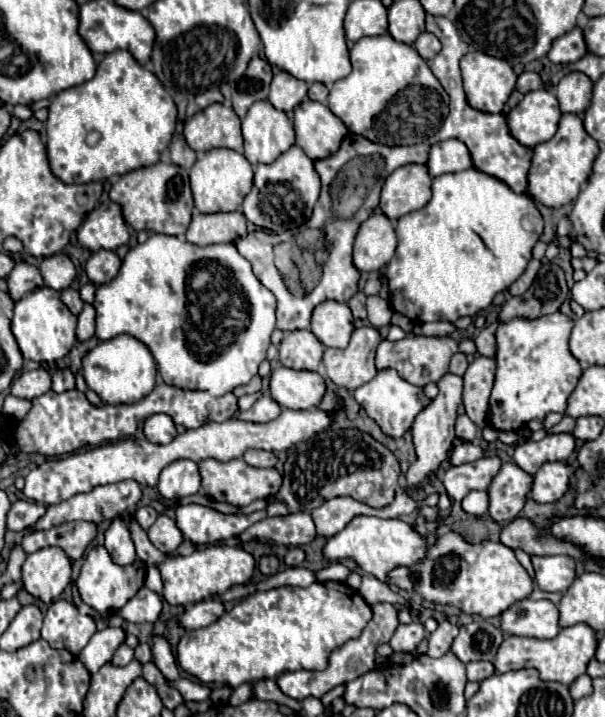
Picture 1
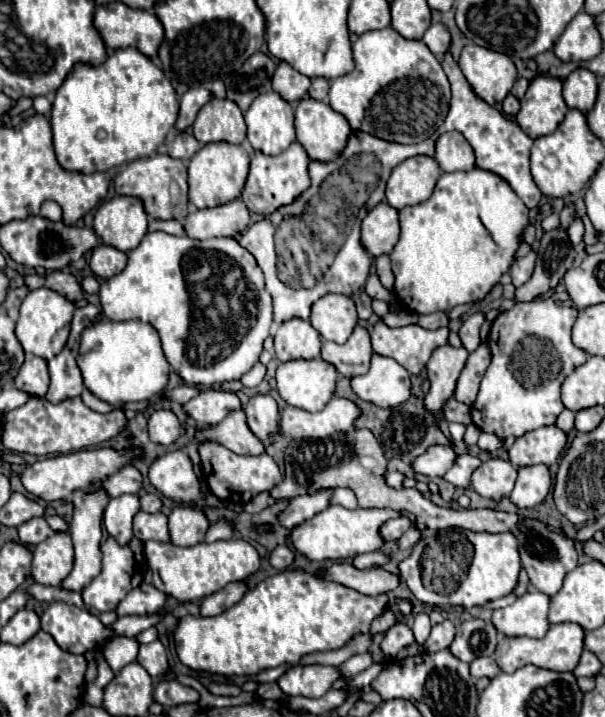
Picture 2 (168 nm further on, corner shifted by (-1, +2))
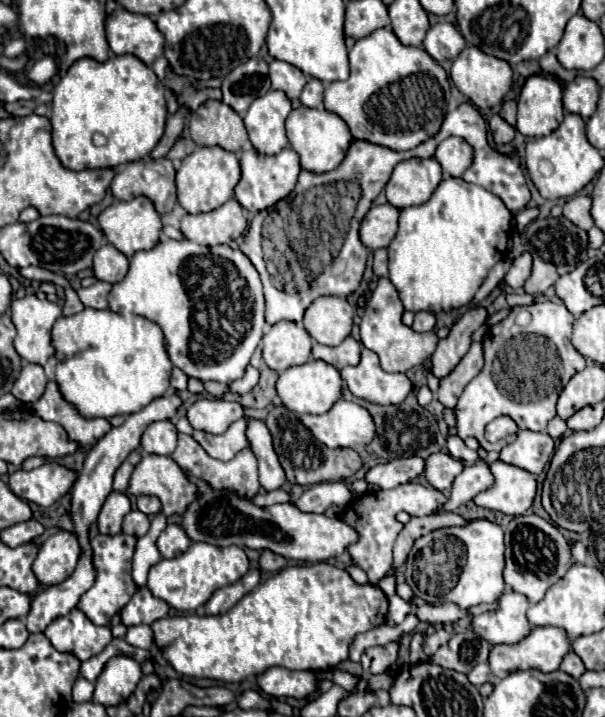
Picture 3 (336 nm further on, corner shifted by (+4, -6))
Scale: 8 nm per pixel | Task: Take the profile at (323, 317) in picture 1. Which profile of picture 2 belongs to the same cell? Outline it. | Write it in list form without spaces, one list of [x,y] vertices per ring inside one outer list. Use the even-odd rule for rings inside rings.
[[[341,294],[323,296],[311,308],[311,324],[323,336],[323,340],[345,344],[357,324],[353,300]]]

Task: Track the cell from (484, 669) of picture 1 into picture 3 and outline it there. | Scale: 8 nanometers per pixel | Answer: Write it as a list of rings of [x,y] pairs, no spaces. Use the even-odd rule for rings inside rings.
[[[478,664],[478,666],[474,666],[474,668],[468,672],[468,680],[470,680],[474,686],[482,686],[484,682],[490,682],[490,680],[492,680],[490,666],[488,666],[488,664]]]

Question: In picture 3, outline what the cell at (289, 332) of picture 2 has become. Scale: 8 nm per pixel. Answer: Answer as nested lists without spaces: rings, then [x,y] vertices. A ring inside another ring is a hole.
[[[276,322],[262,336],[262,358],[272,370],[286,370],[288,366],[310,360],[312,338],[294,322]]]

